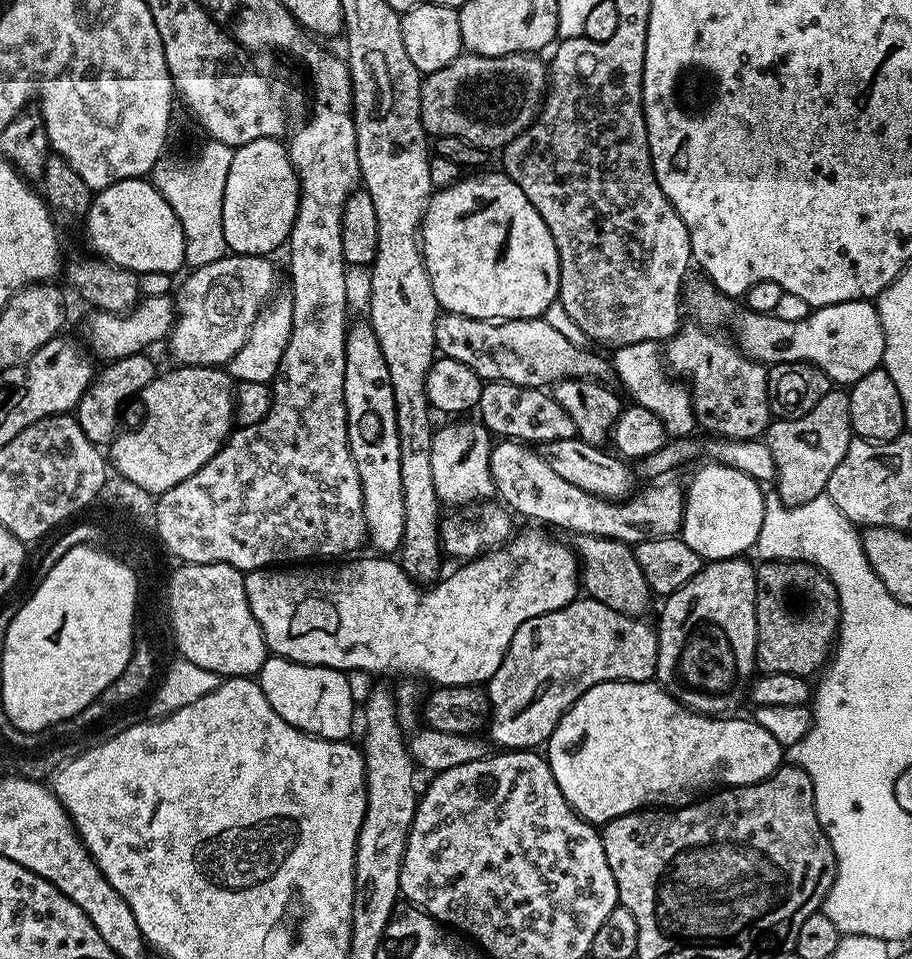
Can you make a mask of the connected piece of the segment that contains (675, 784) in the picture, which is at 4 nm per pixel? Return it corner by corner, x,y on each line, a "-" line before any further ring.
611,680
602,682
598,686
590,686
570,710
558,722
558,726
553,730
552,737
548,739
546,745
546,759
550,770
554,774
554,782
558,782
558,790
566,798
566,802
574,809
583,820
588,821
593,826
603,826
610,823
614,818
624,816
628,812
641,811
645,806
663,806
665,809
682,808
685,804
694,804
705,794
719,789
721,786
736,788
740,784
753,784
762,782
766,778
773,776
780,765
785,763
786,749
767,730
758,726
755,718
748,720
732,720
736,718
721,718
720,716
709,716
702,712
693,712
679,704
665,688
660,687
655,682
630,682
629,680

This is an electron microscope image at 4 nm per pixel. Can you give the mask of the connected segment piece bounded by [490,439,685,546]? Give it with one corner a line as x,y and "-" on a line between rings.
501,439
493,443
490,470
496,483
496,496
517,517
529,516
565,528
576,536
601,536
635,546
641,540
677,535
684,523
685,489
681,485
679,488
676,484
656,482
623,500
607,500
566,482
535,447
518,440

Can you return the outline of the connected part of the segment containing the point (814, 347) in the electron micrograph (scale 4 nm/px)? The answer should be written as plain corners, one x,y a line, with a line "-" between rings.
851,300
813,308
802,322
785,322
767,312
741,312
736,320
735,343
750,359
765,366
806,362
821,368
833,385
851,386
858,378
881,367
884,359
884,331
872,300

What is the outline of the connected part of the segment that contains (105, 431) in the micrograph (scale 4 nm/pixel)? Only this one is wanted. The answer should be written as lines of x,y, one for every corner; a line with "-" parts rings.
139,352
126,358
118,358
103,365
104,369
93,375
92,383
82,394
78,405
78,419
86,438
97,446
111,445
118,435
116,423
120,420
120,407
128,399
139,397
141,390
158,375
158,367
148,354

